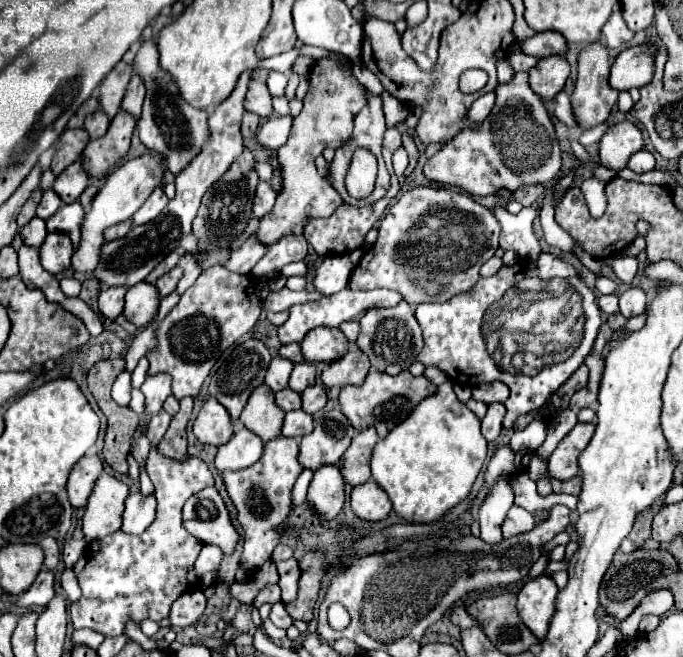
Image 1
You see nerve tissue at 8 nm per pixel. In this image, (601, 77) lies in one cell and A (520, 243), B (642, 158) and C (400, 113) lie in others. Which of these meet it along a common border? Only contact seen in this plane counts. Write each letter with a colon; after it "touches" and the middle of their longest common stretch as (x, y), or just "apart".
A: apart
B: apart
C: apart

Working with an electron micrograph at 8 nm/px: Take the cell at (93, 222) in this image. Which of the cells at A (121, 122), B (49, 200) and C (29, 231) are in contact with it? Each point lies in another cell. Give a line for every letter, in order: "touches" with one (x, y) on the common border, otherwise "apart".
A: touches (111, 169)
B: apart
C: apart

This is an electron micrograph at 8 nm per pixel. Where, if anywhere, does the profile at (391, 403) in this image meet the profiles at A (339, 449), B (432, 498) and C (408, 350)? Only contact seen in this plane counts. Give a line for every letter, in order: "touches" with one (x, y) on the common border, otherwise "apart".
A: touches (347, 417)
B: touches (410, 414)
C: touches (388, 373)

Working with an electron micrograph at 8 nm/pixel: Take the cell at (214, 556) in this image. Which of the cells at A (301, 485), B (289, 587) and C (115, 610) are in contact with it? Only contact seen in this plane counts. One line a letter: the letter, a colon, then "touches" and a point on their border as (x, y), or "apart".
A: apart
B: apart
C: touches (196, 560)

